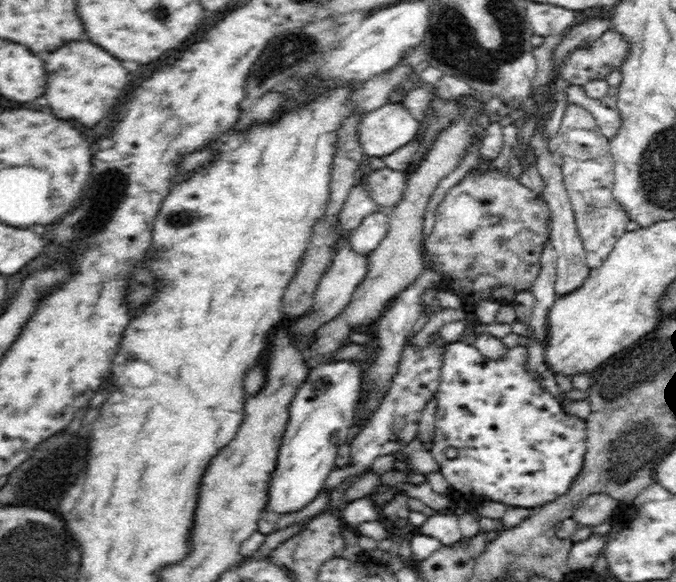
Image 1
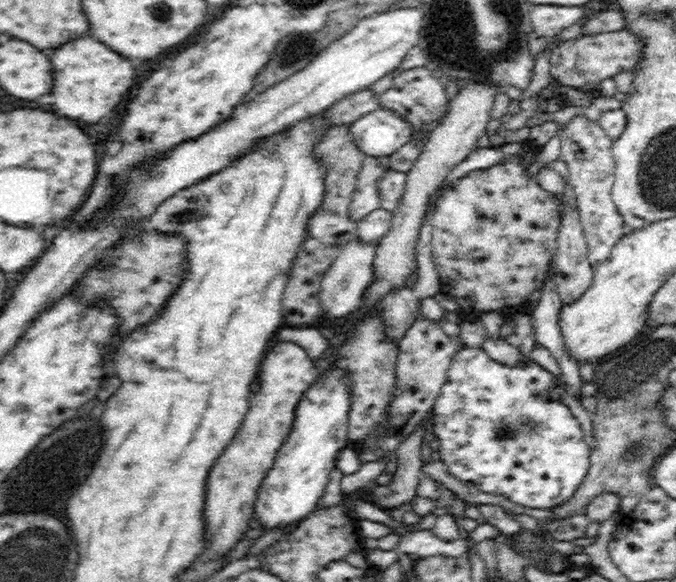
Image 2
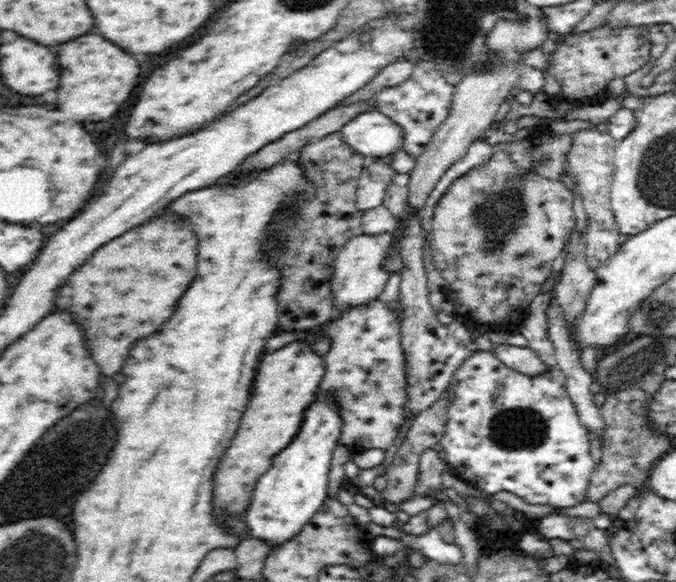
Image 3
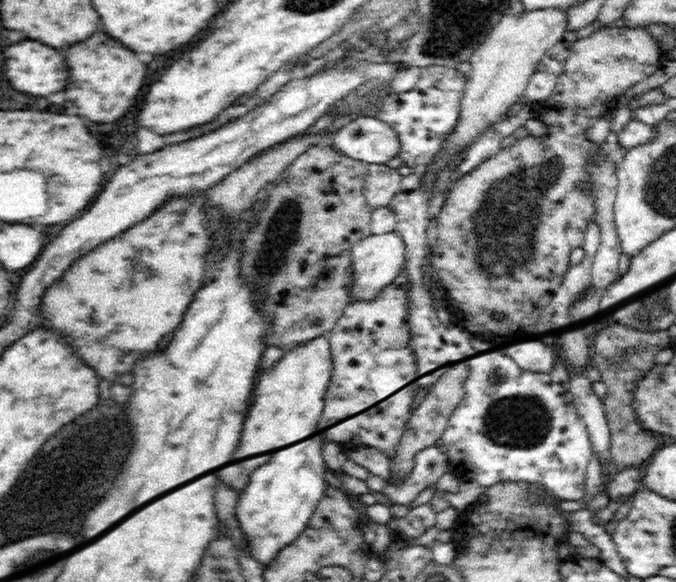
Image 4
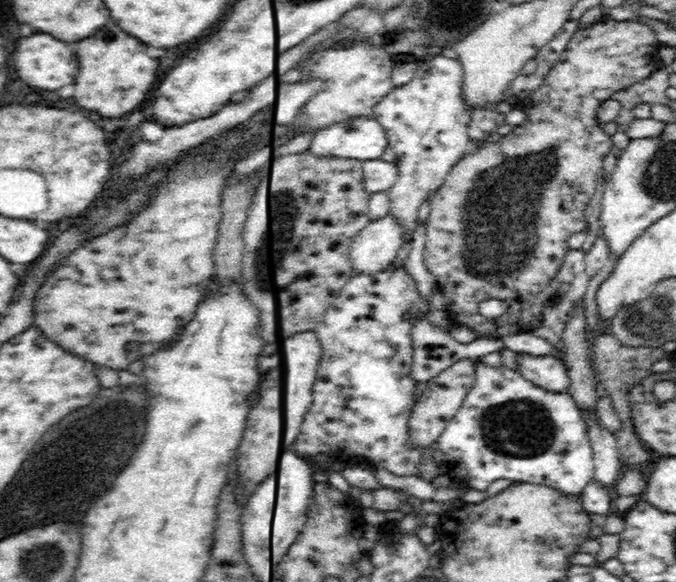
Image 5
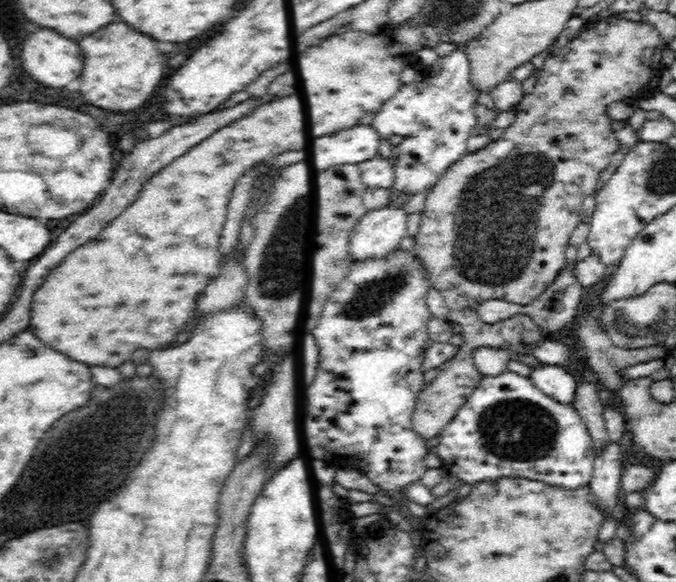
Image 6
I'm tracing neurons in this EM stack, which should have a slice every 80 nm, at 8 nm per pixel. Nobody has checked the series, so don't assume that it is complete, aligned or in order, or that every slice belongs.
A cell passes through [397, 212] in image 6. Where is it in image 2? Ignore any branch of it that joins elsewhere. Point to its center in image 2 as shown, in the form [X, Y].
[342, 290]

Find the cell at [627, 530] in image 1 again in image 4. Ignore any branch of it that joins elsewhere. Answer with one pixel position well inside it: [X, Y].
[660, 537]

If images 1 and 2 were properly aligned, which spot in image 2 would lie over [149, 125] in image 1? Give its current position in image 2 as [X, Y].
[149, 125]

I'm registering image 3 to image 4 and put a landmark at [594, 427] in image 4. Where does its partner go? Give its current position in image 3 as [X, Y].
[598, 437]

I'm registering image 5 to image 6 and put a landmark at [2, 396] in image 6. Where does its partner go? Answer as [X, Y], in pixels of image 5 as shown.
[3, 396]

